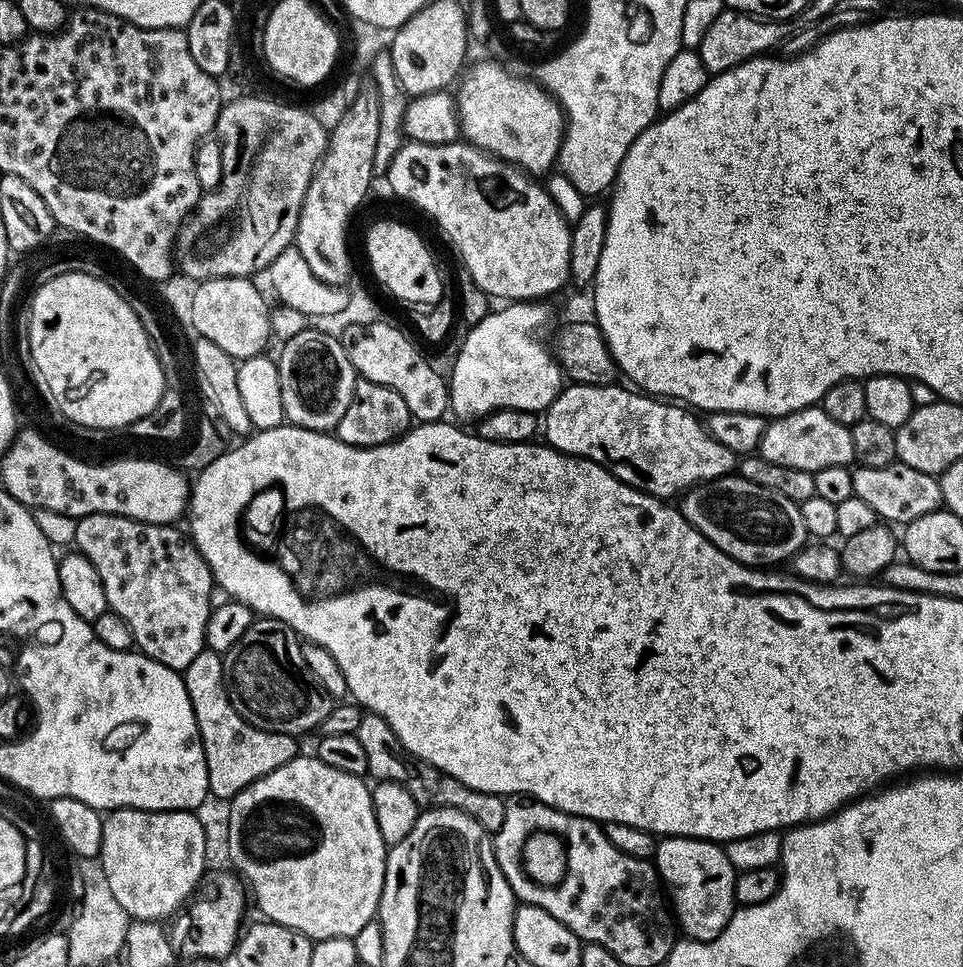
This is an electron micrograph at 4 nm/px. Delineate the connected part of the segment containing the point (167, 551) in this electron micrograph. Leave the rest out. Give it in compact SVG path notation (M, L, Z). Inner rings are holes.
M95 512L89 516L81 516L76 520L74 548L75 551L80 552L86 558L90 558L94 570L98 570L98 578L102 578L102 586L106 590L108 611L118 614L118 618L122 618L122 622L126 622L126 626L130 626L132 642L138 651L143 656L149 656L150 659L162 666L172 668L175 672L183 673L184 668L190 666L190 662L194 662L194 658L198 658L200 652L205 651L206 626L213 610L212 603L210 602L210 592L214 589L214 581L210 566L202 558L202 554L196 549L191 539L183 531L180 533L178 529L179 527L167 524L147 524L141 520L132 520L129 516L115 516L109 512Z

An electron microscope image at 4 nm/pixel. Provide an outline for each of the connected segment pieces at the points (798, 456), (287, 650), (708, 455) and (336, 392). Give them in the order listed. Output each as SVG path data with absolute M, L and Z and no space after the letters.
M813 406L777 416L762 434L758 454L766 462L778 462L778 466L794 466L794 470L806 470L815 474L826 466L848 466L854 461L852 429L834 422L823 407Z
M267 618L253 619L250 630L230 646L228 652L223 653L224 661L224 688L228 692L230 702L234 710L246 722L253 724L255 728L261 728L267 732L281 732L291 736L303 737L303 732L319 729L321 722L330 714L334 697L314 678L314 670L306 666L306 658L302 658L302 640L296 635L296 631L286 622L281 620L269 620Z
M572 382L561 388L558 398L543 413L543 439L567 456L601 464L623 484L657 498L679 497L695 484L717 480L737 467L737 453L715 440L695 411L631 387L620 387L619 383Z
M304 328L284 344L278 355L278 378L282 382L282 410L289 425L331 433L350 407L358 379L343 343L328 332Z

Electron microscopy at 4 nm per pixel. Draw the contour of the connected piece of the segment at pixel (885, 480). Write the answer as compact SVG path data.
M899 462L890 466L856 466L852 468L852 477L853 496L862 498L877 518L892 526L903 526L914 518L922 518L922 514L941 511L944 502L939 479L922 470L914 470L914 466Z

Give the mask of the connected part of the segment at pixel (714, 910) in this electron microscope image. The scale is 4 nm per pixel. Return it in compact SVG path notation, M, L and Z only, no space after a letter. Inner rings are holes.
M666 836L656 845L654 863L663 887L670 897L670 908L679 931L690 940L714 939L727 926L732 913L738 908L734 898L737 871L732 867L730 858L726 858L723 847L710 840L698 840L695 836Z

